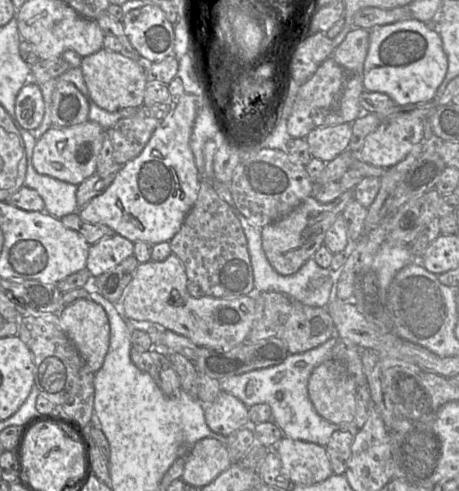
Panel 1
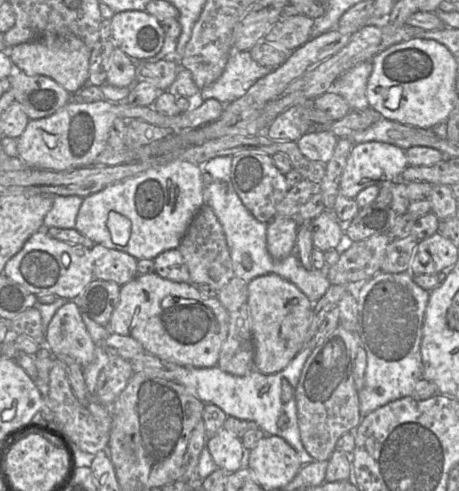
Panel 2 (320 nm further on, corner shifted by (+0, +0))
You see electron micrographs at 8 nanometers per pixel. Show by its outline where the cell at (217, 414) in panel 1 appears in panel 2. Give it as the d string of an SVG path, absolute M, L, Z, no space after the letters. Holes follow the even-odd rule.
M222 427L206 442L209 453L217 465L227 473L233 473L246 466L246 454L240 438Z

